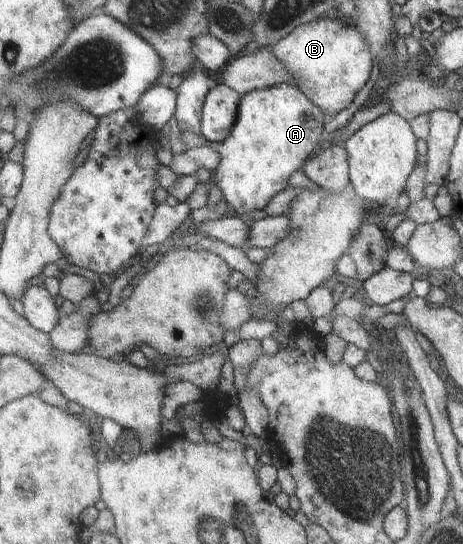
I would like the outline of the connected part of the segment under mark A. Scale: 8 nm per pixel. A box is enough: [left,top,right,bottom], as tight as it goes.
[213,84,324,215]

